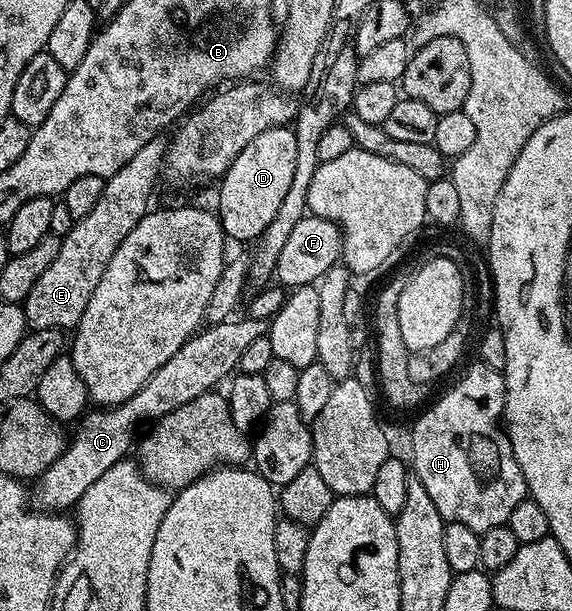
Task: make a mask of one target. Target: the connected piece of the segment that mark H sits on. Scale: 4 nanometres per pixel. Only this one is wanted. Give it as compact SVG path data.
M473 363L473 367L413 425L410 467L415 479L426 485L426 493L430 493L445 523L467 525L483 533L486 529L507 524L514 505L528 495L528 486L522 477L522 469L518 469L518 461L514 461L514 449L502 422L504 376L485 363Z

